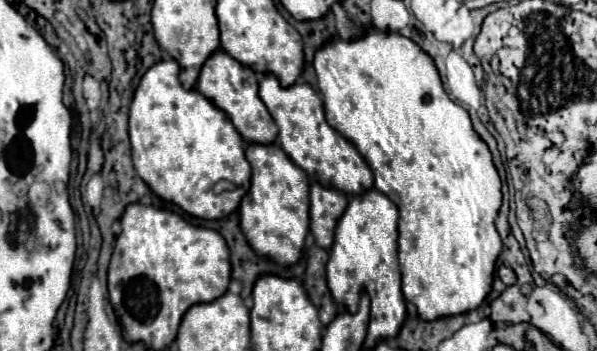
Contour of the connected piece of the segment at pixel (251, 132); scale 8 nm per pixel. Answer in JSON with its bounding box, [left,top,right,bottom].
[197,49,277,145]

